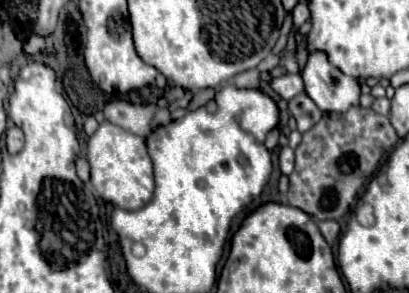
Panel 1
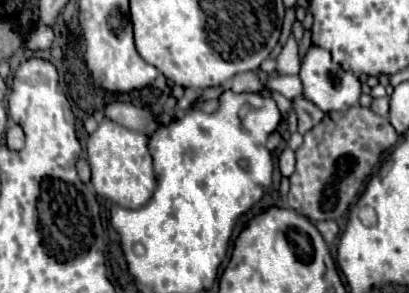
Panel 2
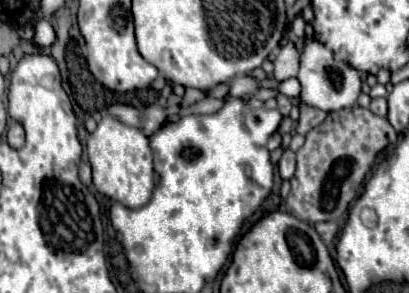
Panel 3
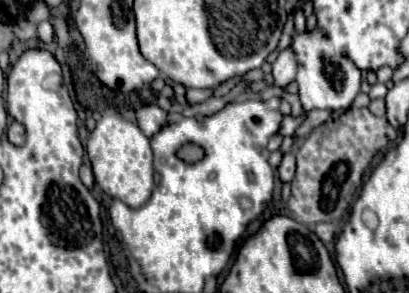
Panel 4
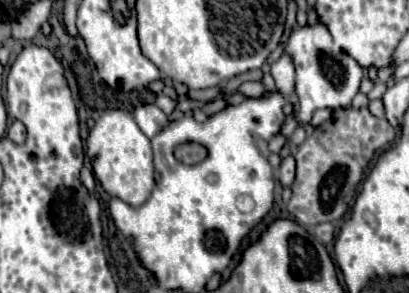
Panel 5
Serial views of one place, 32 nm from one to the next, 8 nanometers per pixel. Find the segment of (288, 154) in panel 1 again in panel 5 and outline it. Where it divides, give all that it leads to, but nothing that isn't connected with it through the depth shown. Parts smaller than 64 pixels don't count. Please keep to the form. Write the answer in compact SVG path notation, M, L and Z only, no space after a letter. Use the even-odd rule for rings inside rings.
M286 156L278 168L278 180L282 182L282 186L290 186L294 182L294 170L296 170L296 164L294 164L294 156Z

